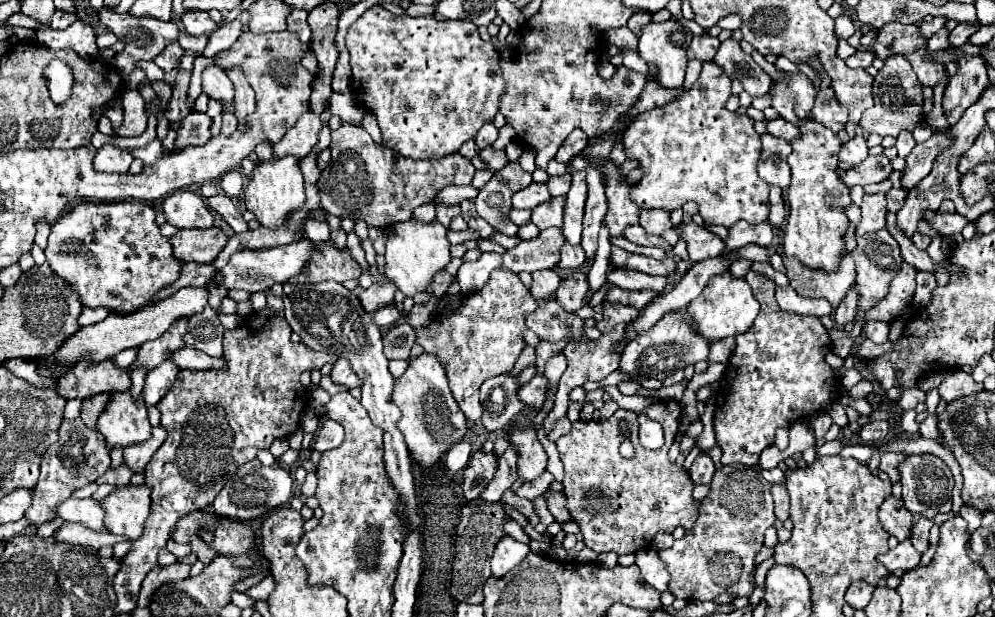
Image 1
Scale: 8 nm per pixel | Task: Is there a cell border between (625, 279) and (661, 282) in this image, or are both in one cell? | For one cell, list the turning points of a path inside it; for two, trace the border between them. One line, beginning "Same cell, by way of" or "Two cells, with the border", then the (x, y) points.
Same cell, by way of (643, 282)

